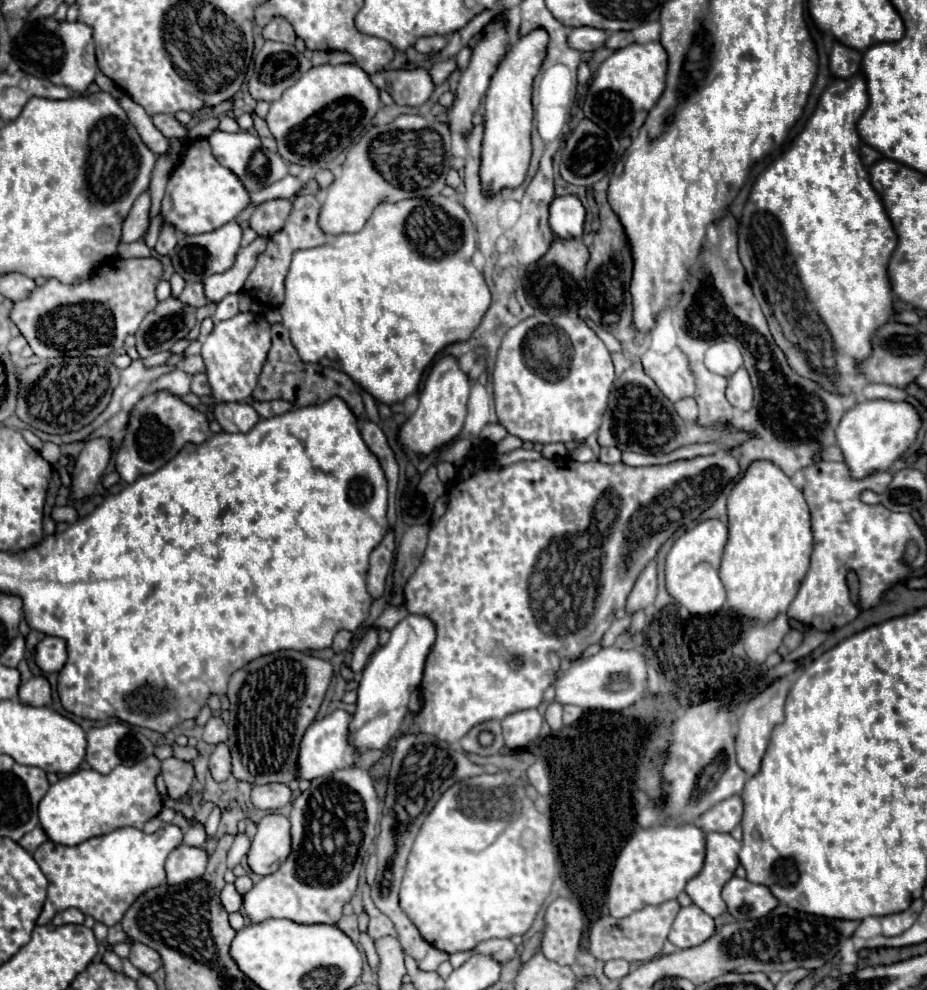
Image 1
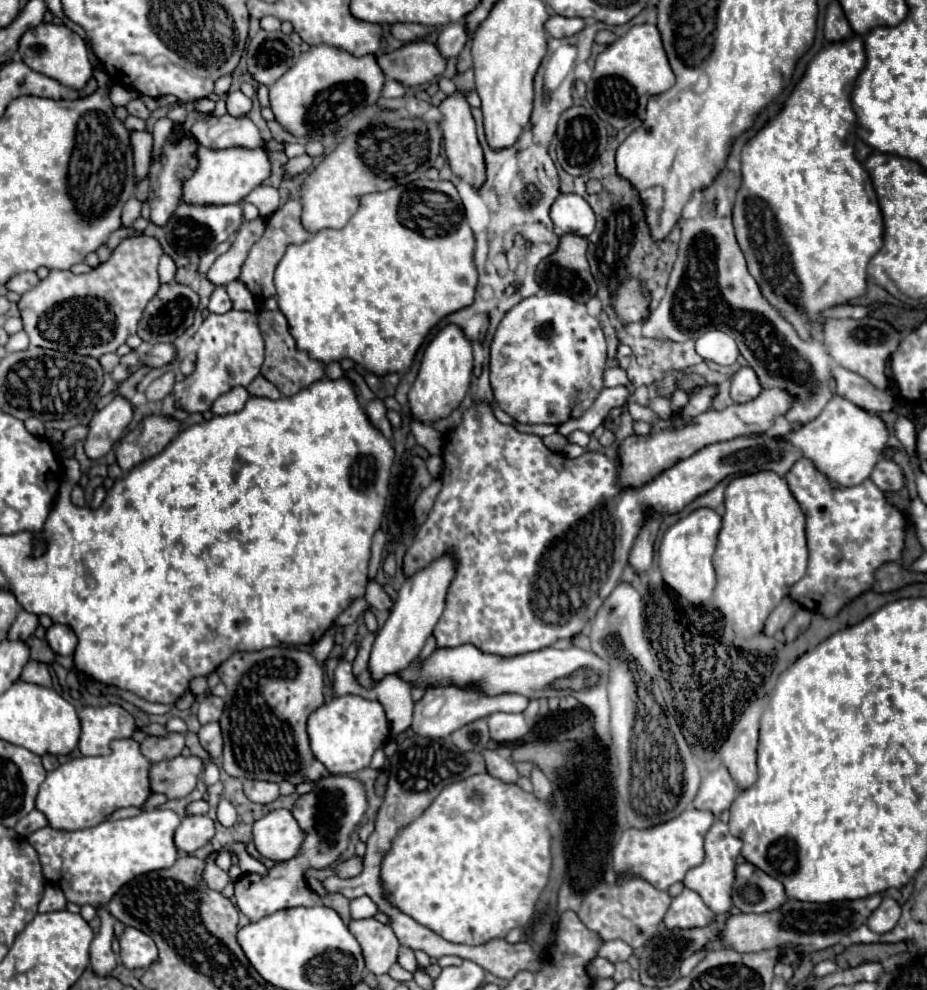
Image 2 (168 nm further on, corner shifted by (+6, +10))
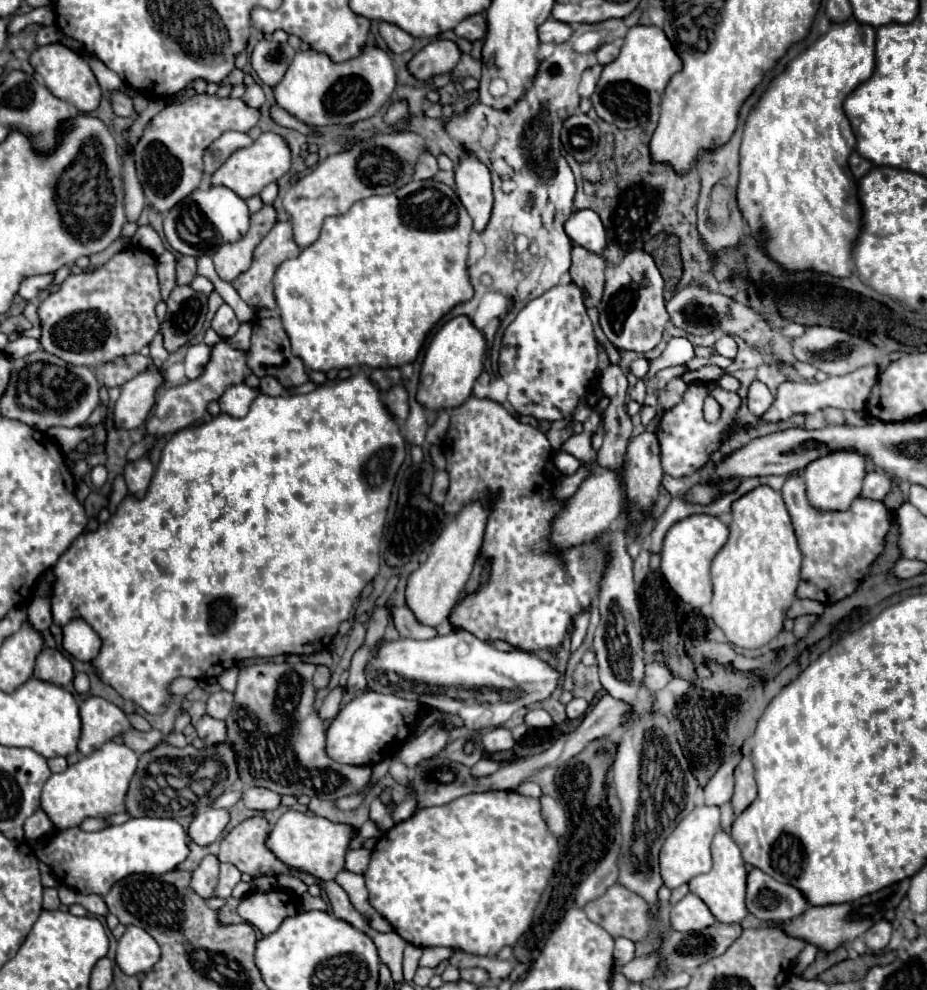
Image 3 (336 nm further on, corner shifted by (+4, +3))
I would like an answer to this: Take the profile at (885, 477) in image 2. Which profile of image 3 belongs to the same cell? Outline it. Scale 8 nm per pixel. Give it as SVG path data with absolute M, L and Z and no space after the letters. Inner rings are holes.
M870 471L866 477L864 477L864 487L862 487L862 497L870 497L870 499L878 499L882 501L886 497L886 493L890 491L890 479L888 475L884 473L878 473L878 471Z

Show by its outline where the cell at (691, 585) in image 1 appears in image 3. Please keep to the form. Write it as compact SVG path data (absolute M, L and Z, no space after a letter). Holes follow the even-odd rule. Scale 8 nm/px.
M690 515L670 527L662 547L662 565L660 571L666 577L672 591L688 605L702 607L712 599L712 581L710 581L710 563L714 555L722 549L728 539L728 527L712 515Z

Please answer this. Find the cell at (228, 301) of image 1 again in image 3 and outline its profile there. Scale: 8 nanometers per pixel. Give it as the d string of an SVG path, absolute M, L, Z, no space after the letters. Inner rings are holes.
M226 303L216 311L216 315L214 315L214 319L212 319L212 329L214 329L218 335L224 335L224 337L234 335L234 333L238 331L238 325L240 325L240 321L236 319L232 307L226 305Z

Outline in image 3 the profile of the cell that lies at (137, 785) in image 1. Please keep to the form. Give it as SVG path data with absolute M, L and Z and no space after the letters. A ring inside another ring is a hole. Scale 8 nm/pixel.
M108 741L96 753L70 765L64 773L52 775L42 789L42 809L56 829L64 831L82 825L88 817L110 817L124 813L124 797L132 775L136 773L138 755L122 743Z

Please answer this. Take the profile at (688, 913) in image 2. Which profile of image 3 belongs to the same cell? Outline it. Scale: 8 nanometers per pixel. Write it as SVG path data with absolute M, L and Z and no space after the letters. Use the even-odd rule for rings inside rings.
M688 893L670 909L670 927L676 931L700 931L712 925L714 921L716 919L706 907L706 903L694 893Z

